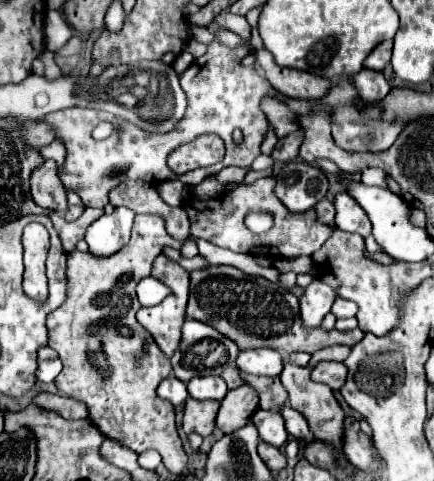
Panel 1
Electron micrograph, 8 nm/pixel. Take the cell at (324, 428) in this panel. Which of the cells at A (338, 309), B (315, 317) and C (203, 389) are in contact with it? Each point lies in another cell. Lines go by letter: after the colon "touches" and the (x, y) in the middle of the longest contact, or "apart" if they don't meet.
A: apart
B: apart
C: apart

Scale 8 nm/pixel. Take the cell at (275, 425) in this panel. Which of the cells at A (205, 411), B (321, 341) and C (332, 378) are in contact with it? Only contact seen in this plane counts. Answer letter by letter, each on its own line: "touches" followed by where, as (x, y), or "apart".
A: apart
B: apart
C: apart

